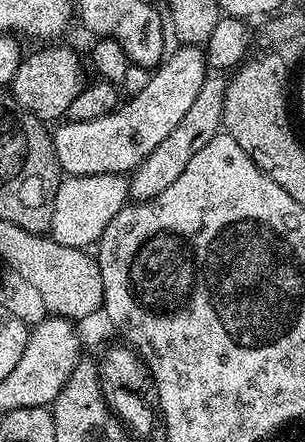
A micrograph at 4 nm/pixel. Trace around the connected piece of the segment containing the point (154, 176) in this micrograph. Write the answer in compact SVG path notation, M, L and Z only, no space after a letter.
M206 74L203 89L199 89L191 109L187 109L183 121L179 121L179 125L175 125L175 129L171 129L171 133L167 133L167 137L163 137L163 142L155 145L155 149L151 149L148 157L131 172L130 200L144 201L159 197L159 193L163 193L163 189L167 189L167 185L171 185L171 181L176 181L179 173L183 173L183 169L187 169L191 157L195 157L195 153L199 153L199 149L203 149L203 145L207 145L207 141L211 141L219 134L223 127L221 118L223 117L226 84L226 80L220 74Z

